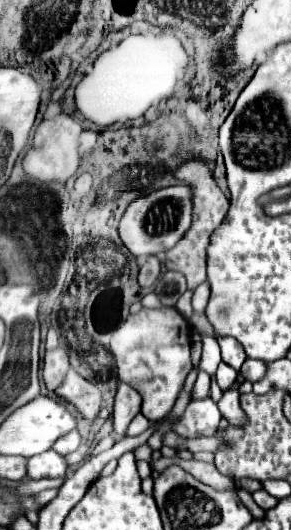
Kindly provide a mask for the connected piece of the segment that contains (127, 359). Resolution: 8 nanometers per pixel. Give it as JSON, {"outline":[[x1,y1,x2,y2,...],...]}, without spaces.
{"outline":[[141,309,123,321,111,337,111,353,117,361,117,377,139,389,143,397,141,413,149,421,167,417,177,401,187,373,193,369,191,357,191,325,177,309]]}

